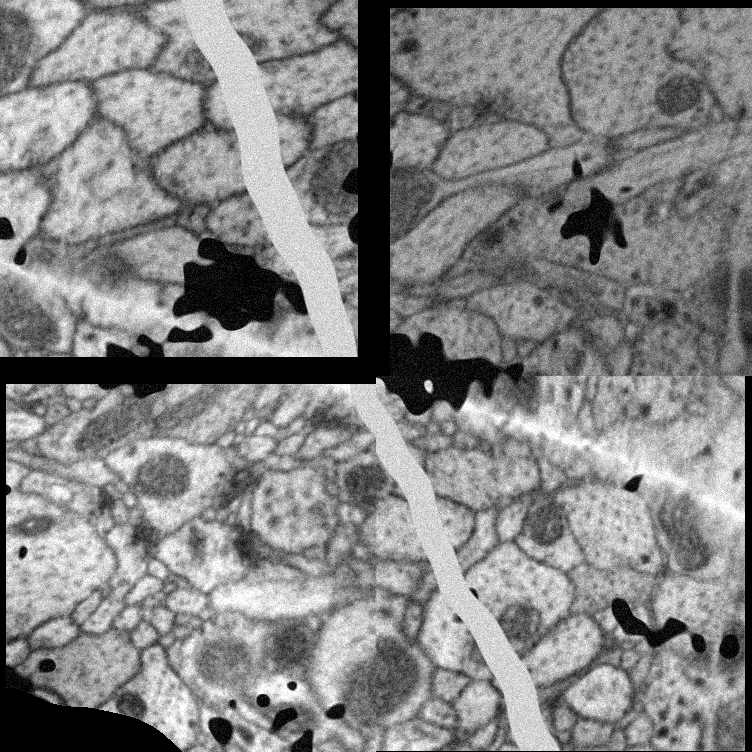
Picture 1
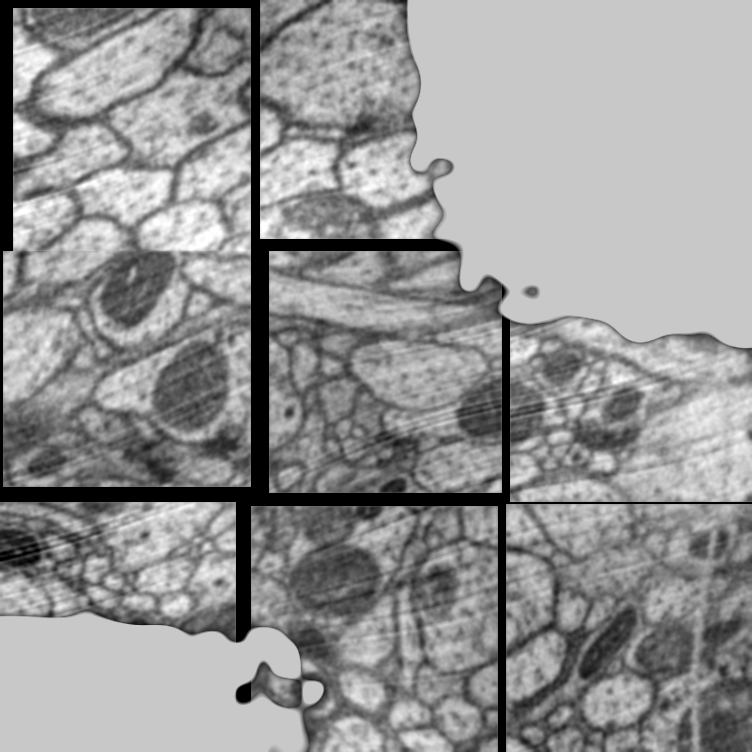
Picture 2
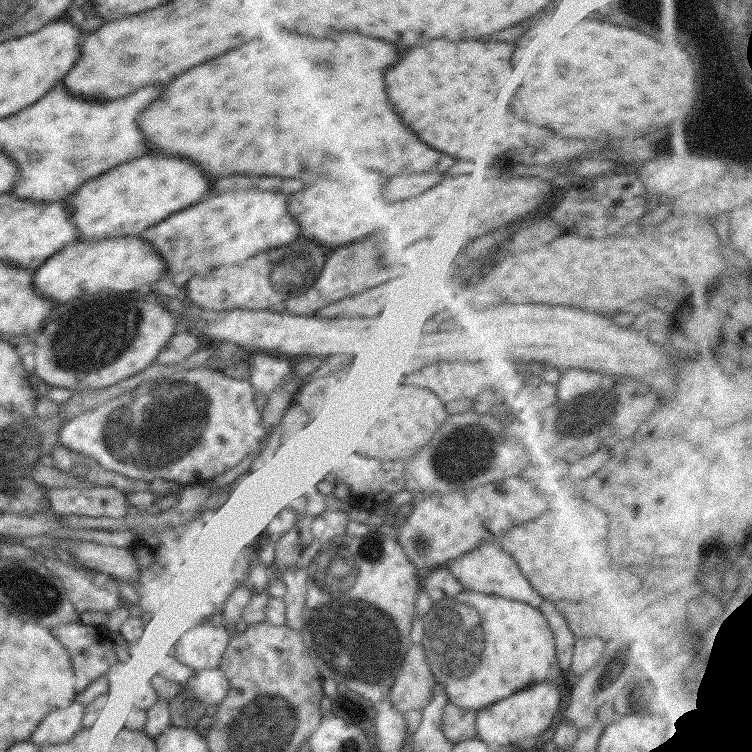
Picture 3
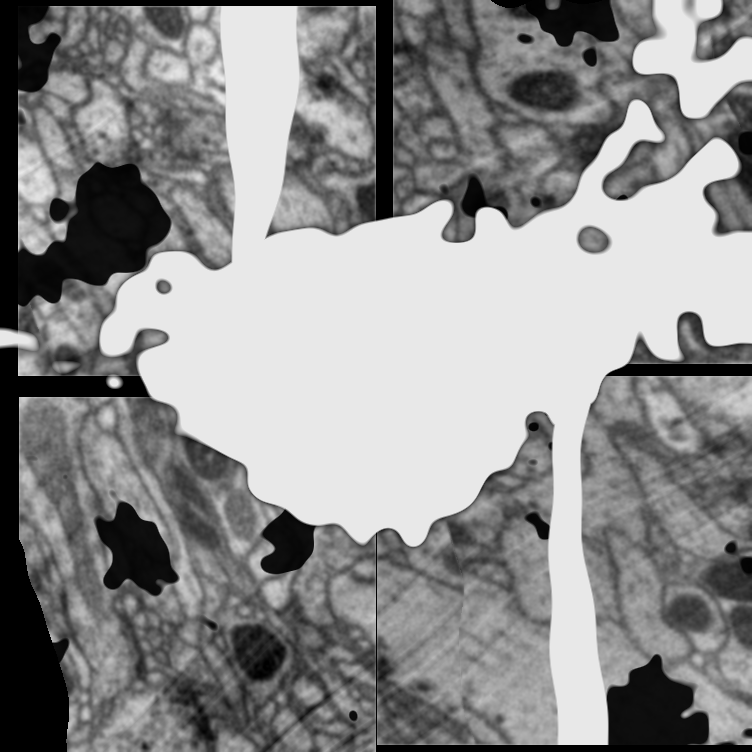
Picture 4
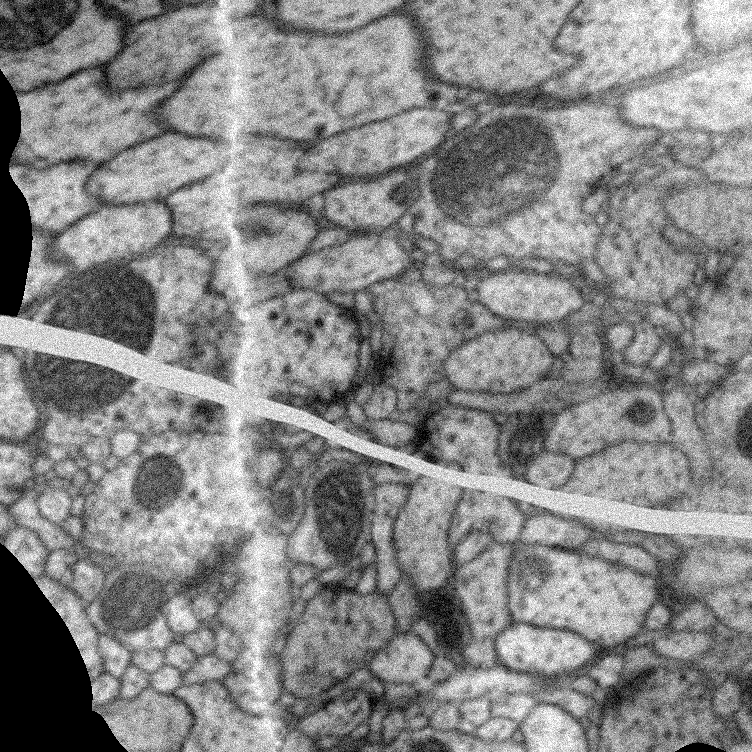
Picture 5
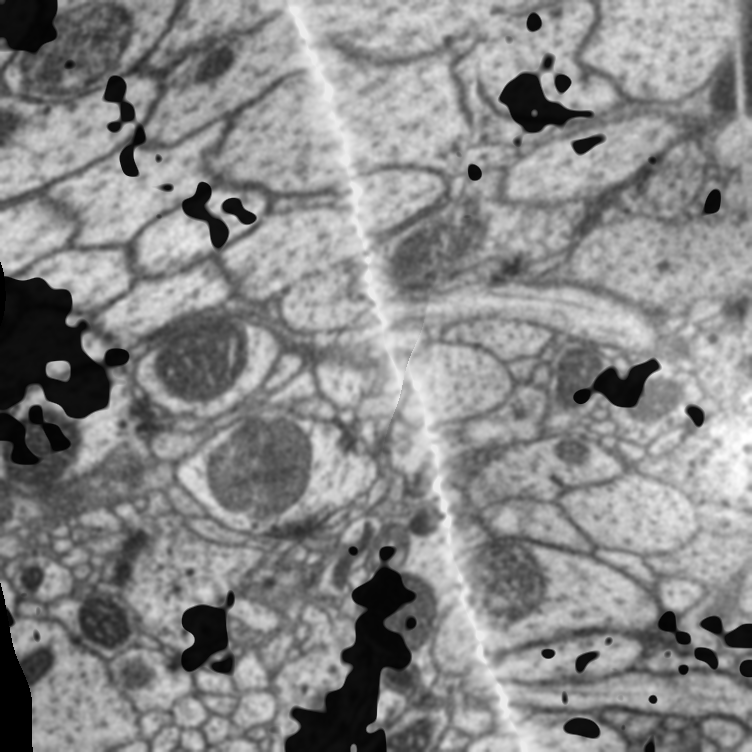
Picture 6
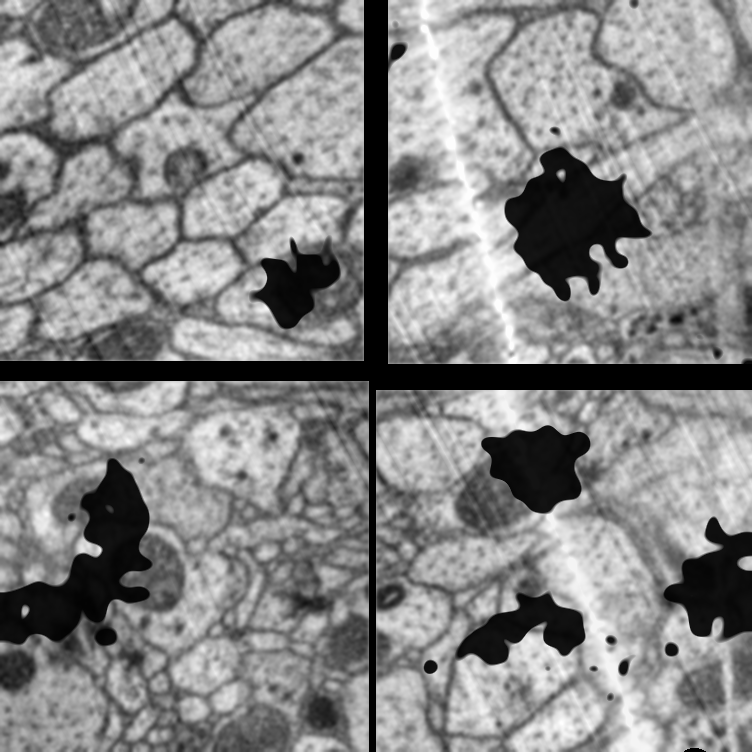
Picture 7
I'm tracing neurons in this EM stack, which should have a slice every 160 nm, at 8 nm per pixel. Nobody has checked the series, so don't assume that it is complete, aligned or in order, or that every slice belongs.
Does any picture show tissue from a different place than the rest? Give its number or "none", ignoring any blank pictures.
4

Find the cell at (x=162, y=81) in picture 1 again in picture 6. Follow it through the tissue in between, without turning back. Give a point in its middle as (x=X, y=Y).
(x=82, y=282)

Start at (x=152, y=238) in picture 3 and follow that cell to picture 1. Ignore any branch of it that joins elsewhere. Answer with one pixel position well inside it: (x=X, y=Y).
(x=404, y=140)

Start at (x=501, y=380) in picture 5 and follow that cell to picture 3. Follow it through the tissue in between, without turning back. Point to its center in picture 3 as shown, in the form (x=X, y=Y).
(x=394, y=421)

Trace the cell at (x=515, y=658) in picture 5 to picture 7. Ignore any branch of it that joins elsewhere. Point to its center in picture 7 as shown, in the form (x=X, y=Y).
(x=574, y=717)

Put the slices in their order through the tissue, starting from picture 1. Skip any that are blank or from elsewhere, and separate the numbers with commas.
1, 7, 2, 3, 6, 5

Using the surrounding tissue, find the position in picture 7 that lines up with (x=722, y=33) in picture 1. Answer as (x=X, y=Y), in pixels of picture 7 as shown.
(x=648, y=28)

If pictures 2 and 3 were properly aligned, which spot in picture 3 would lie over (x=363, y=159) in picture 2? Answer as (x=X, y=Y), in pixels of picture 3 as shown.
(x=329, y=200)

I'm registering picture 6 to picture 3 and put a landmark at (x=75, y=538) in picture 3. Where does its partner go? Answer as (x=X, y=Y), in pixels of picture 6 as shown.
(x=168, y=571)

